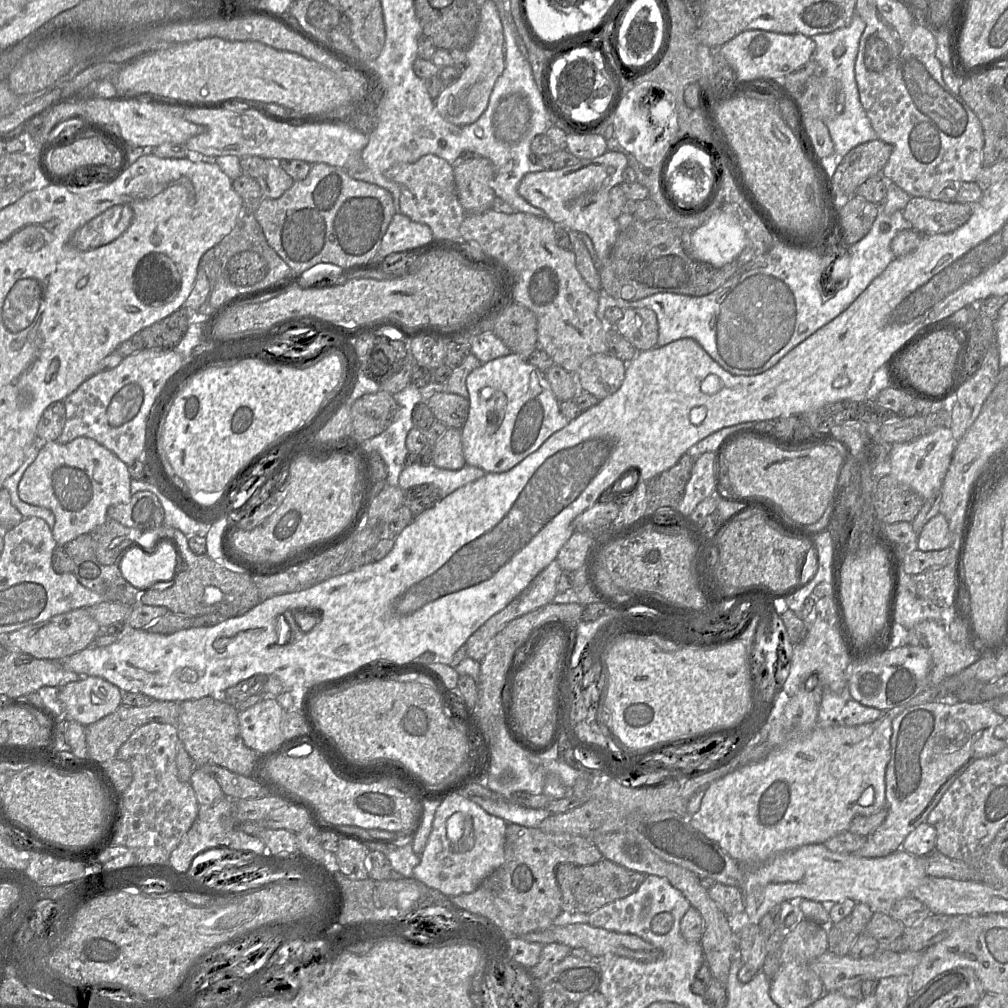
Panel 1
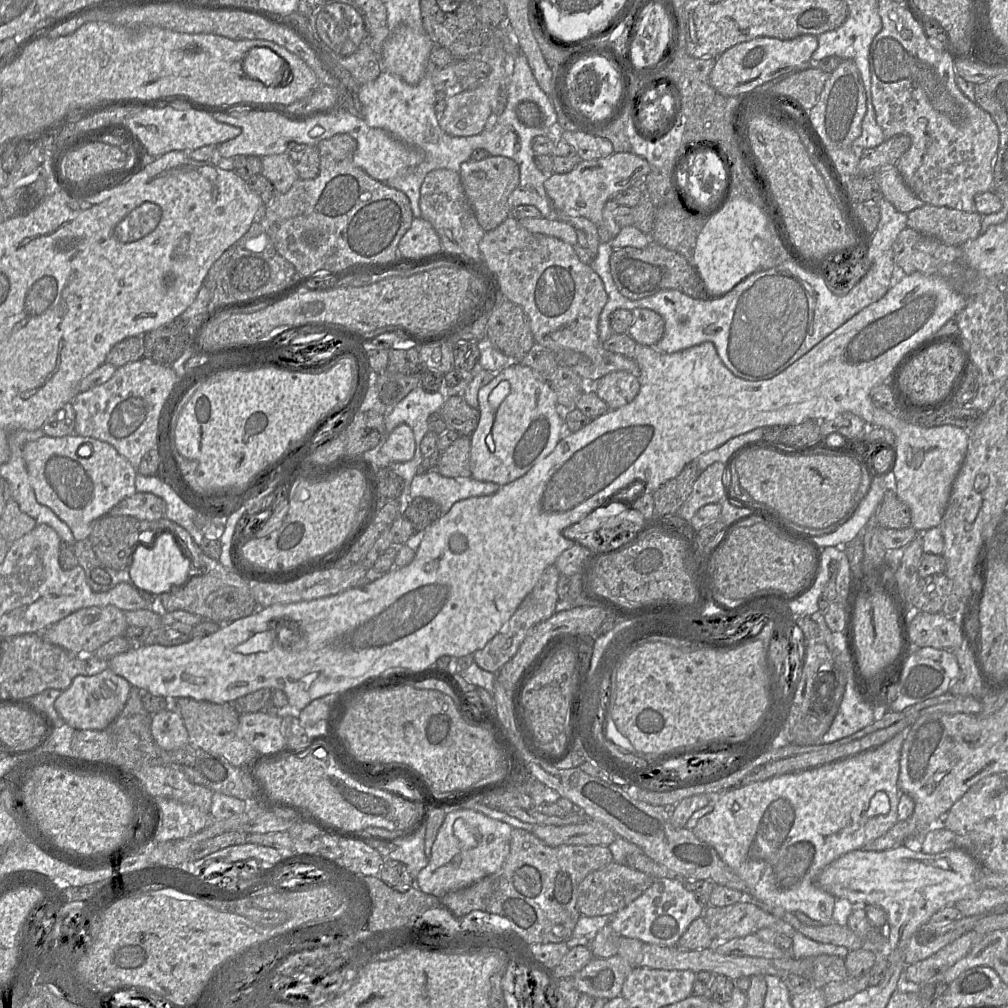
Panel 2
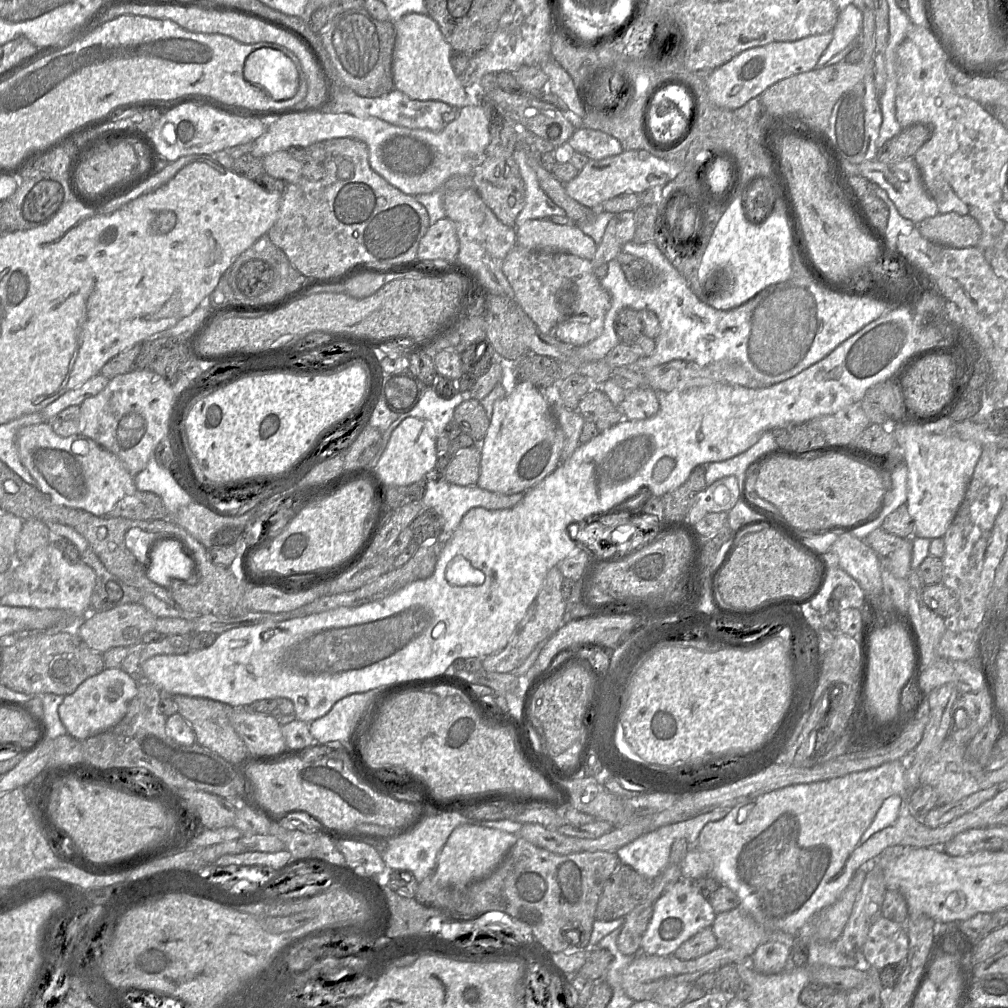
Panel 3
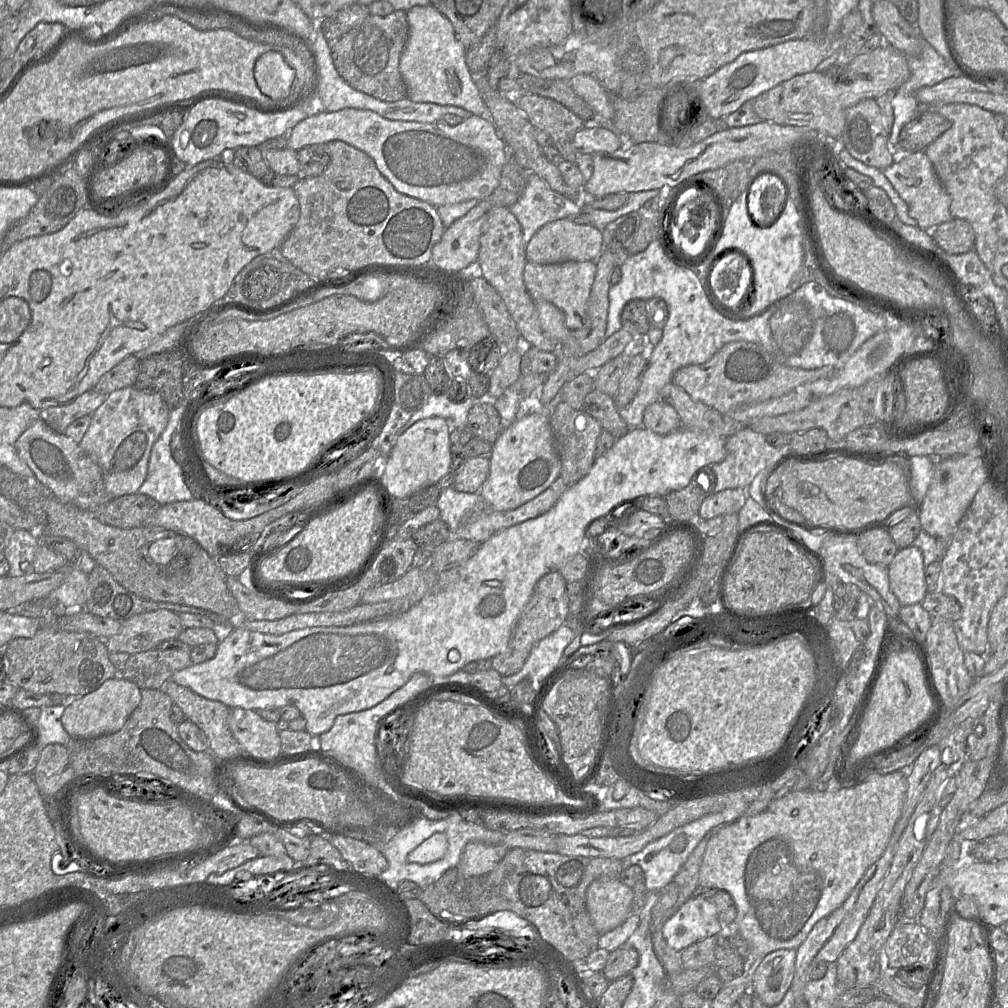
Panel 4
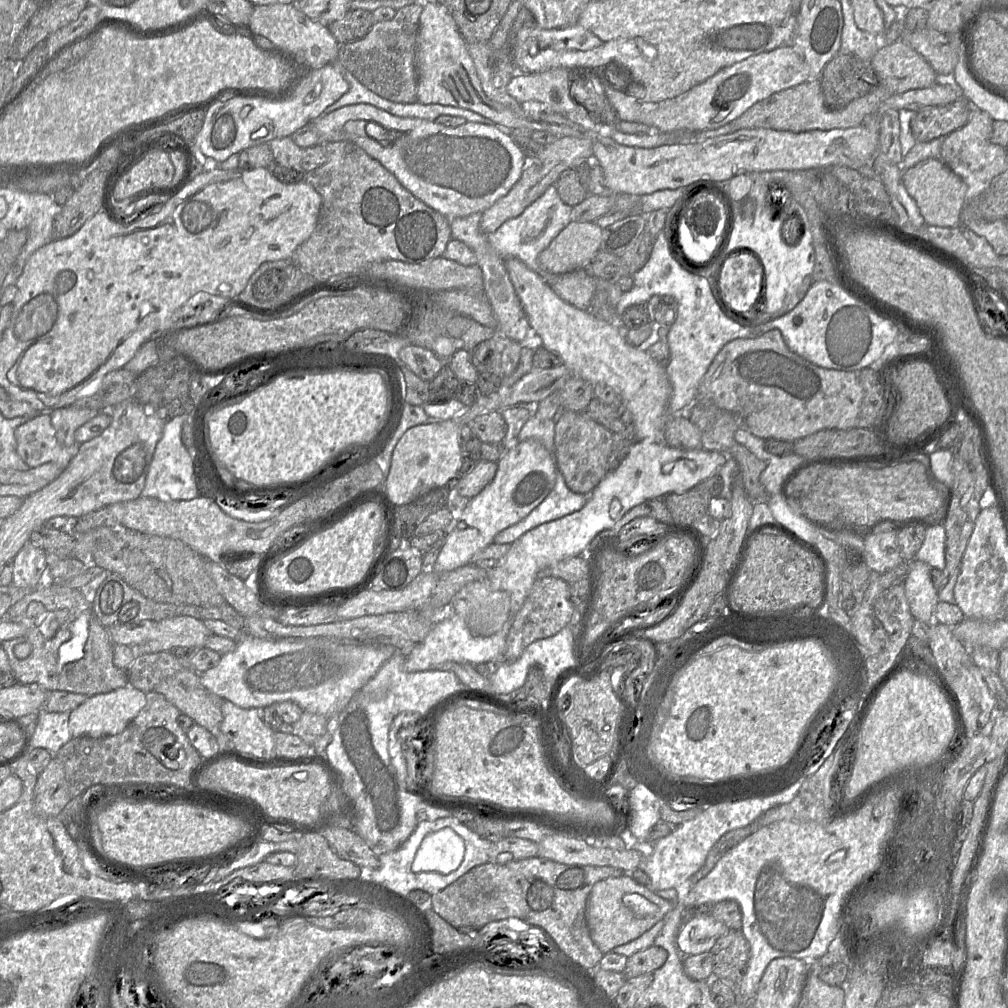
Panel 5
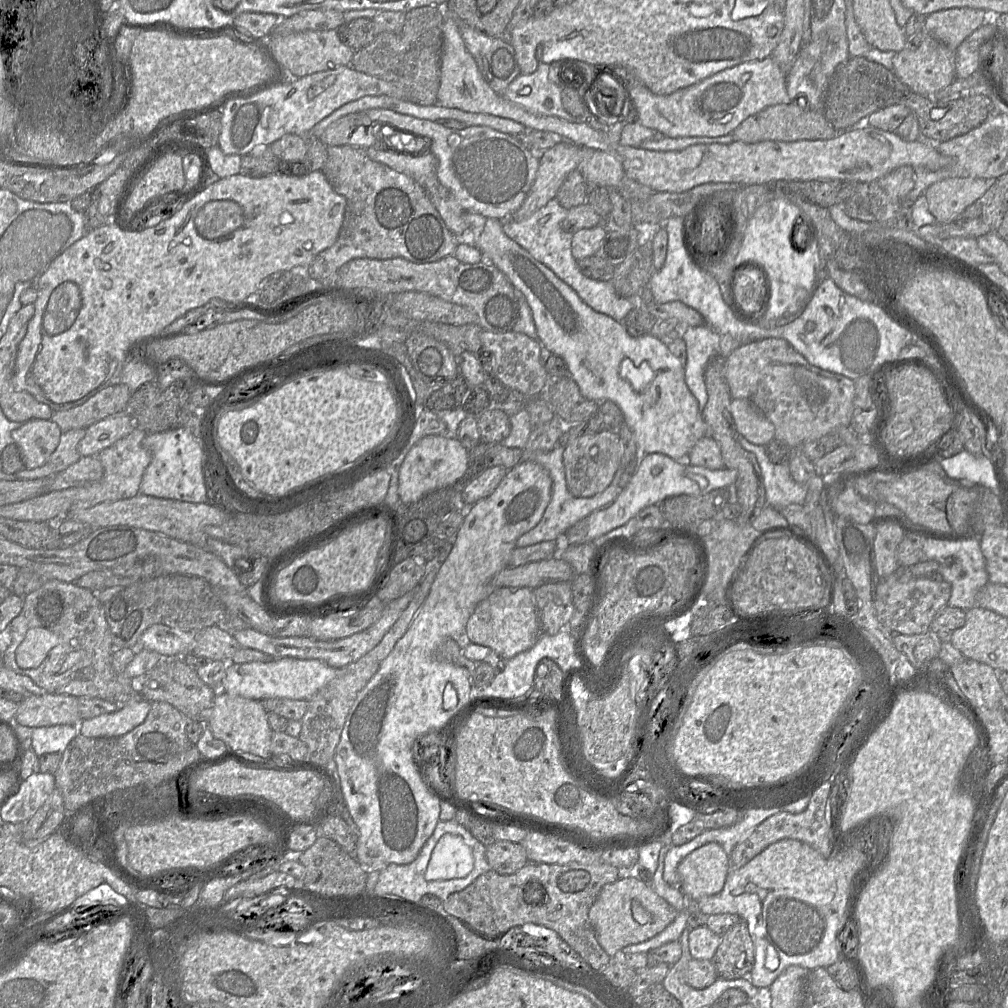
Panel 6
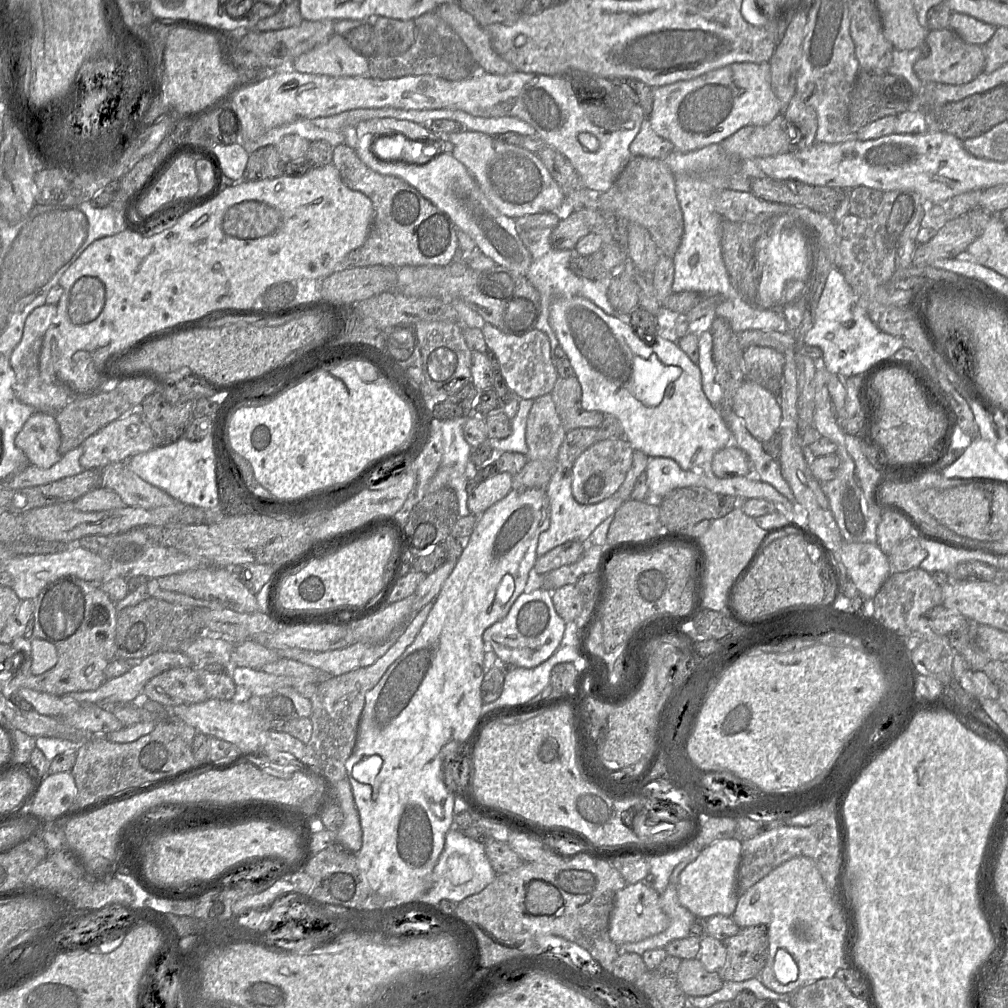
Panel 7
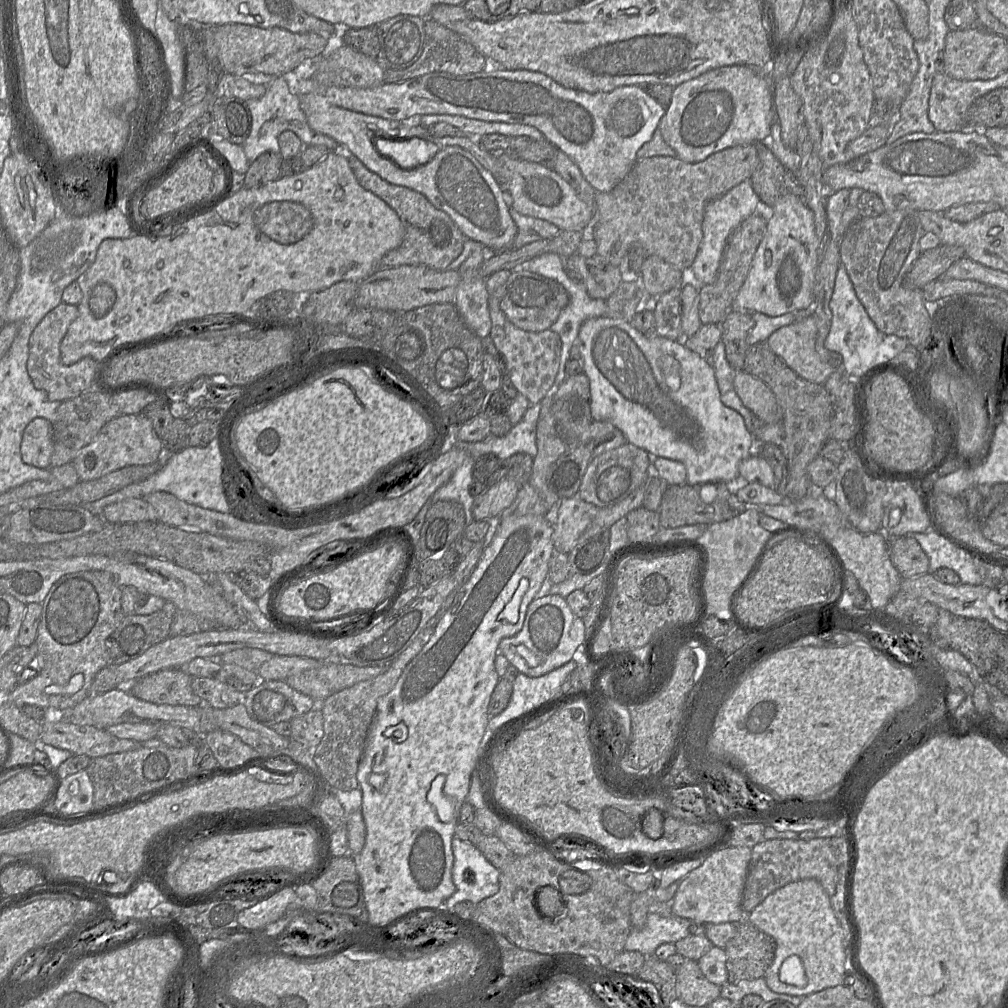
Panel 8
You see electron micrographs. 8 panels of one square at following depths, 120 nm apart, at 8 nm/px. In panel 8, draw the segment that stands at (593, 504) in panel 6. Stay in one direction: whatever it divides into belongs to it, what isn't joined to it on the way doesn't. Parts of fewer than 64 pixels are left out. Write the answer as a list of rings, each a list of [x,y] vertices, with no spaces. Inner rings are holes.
[[[578,495],[561,499],[557,504],[557,520],[552,535],[555,551],[569,553],[598,510],[599,508],[580,499]]]

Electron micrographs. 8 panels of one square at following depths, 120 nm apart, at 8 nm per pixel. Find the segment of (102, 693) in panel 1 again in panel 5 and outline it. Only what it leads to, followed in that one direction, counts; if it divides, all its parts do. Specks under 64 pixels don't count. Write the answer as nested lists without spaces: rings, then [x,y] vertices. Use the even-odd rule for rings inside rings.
[[[127,685],[108,693],[90,696],[69,713],[69,729],[72,738],[101,738],[122,733],[146,704],[146,693]]]

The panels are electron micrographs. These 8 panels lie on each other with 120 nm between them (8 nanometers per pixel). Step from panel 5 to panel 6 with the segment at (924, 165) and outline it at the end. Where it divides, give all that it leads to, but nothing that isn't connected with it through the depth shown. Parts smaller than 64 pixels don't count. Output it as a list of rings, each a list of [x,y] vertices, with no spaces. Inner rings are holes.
[[[969,176],[950,177],[932,184],[923,195],[936,222],[948,224],[979,199],[992,181]]]

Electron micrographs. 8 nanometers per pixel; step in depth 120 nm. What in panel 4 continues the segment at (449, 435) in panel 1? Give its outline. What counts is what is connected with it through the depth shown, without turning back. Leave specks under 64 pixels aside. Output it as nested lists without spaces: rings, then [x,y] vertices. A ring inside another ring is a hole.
[[[489,456],[468,458],[455,475],[453,487],[460,492],[478,493],[489,471]]]

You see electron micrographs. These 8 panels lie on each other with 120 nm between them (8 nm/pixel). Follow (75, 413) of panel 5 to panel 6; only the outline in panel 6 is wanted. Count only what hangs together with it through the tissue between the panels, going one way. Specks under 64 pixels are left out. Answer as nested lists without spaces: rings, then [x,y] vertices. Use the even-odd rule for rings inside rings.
[[[72,429],[61,433],[59,444],[48,461],[35,469],[24,468],[15,473],[16,480],[35,480],[51,477],[80,459],[78,443],[85,436],[85,429]]]

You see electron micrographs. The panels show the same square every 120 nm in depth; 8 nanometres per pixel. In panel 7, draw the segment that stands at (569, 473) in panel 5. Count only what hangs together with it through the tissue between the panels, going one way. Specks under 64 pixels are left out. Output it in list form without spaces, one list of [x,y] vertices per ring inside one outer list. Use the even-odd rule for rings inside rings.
[[[622,438],[602,440],[586,449],[571,469],[572,494],[581,504],[596,504],[613,496],[623,484],[633,461],[634,449]]]

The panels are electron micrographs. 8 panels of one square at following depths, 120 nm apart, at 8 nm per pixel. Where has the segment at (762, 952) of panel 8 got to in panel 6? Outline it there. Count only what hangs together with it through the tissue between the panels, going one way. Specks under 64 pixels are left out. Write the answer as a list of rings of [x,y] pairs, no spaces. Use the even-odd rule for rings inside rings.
[[[740,921],[721,936],[713,961],[719,978],[747,977],[755,960],[755,945],[745,921]]]

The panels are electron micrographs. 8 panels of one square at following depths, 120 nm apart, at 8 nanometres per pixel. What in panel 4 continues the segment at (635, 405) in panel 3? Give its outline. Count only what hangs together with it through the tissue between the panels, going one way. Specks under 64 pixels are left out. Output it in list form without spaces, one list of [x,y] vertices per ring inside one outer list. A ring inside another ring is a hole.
[[[658,400],[644,410],[642,426],[657,434],[666,435],[682,428],[682,422],[673,406]]]

